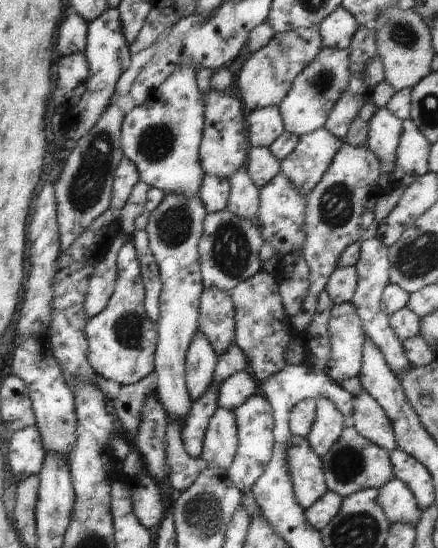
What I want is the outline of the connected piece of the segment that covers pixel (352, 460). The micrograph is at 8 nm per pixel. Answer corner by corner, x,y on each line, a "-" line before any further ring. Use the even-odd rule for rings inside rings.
347,425
342,430
339,440
336,440
330,451
320,459
327,488
341,498
363,489
379,490
394,479
388,452
359,435
351,425

